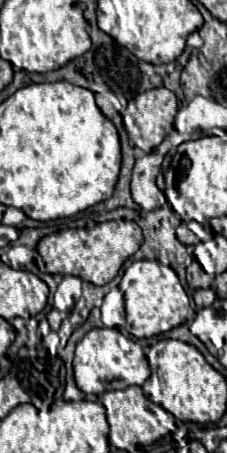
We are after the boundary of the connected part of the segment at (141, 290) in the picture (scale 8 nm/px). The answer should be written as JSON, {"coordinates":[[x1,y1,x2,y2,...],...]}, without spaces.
{"coordinates":[[158,260,132,262,120,280,120,290,126,302,126,322,134,338,158,336,188,320,190,298,182,288,176,272,170,266,160,264]]}

